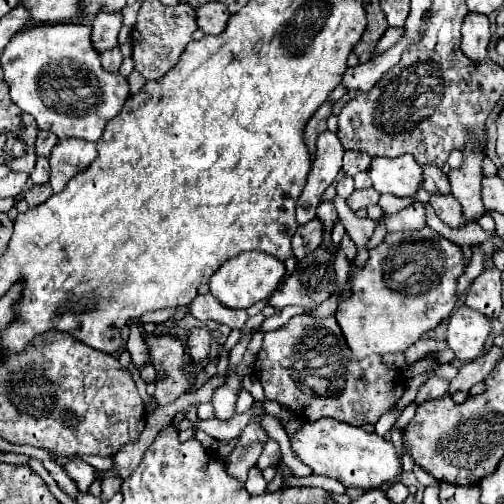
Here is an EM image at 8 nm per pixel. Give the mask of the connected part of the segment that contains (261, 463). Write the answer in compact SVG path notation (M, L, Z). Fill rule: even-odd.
M270 439L268 443L264 443L264 451L262 451L260 459L258 459L258 467L266 469L268 465L276 465L280 459L282 459L280 457L280 445L274 439Z

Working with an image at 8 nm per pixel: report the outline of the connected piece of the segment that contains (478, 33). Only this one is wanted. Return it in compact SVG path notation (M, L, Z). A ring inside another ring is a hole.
M468 15L462 25L462 51L470 59L470 63L478 65L482 61L490 61L488 43L490 43L488 17Z

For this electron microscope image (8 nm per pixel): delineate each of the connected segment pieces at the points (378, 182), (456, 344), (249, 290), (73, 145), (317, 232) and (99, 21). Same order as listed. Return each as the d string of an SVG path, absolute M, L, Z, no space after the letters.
M412 155L400 157L374 157L368 167L372 187L380 193L390 193L396 197L410 197L420 189L422 167Z
M460 305L450 315L446 341L454 351L456 359L472 361L482 353L488 333L490 333L488 317L476 313L474 309L468 309L466 305Z
M260 251L240 253L238 257L232 257L224 265L220 265L220 269L212 275L210 293L228 309L248 309L250 305L268 299L268 295L276 291L284 273L286 273L284 263L268 253Z
M60 139L50 155L50 185L54 193L62 191L66 183L76 175L76 171L86 169L96 159L94 141Z
M312 219L306 225L300 225L292 237L292 253L296 259L304 259L306 253L312 253L322 243L322 223Z
M98 13L92 21L92 47L98 53L114 49L118 45L116 37L122 27L120 13Z

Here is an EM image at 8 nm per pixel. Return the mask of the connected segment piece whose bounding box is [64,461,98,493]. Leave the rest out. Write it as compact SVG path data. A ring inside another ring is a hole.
M70 461L68 465L64 465L64 469L76 481L76 485L82 493L88 491L88 487L92 485L92 479L96 479L96 473L98 473L98 469L94 469L92 465L88 465L84 461Z

